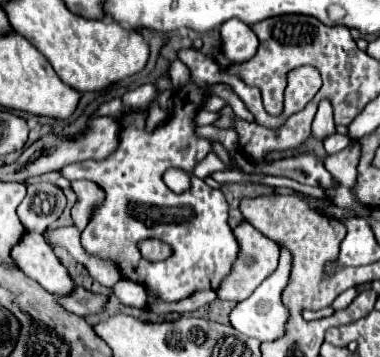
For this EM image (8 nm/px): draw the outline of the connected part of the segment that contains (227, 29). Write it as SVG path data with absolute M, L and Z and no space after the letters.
M227 20L221 26L221 54L231 62L245 62L255 56L259 40L255 32L239 20Z

